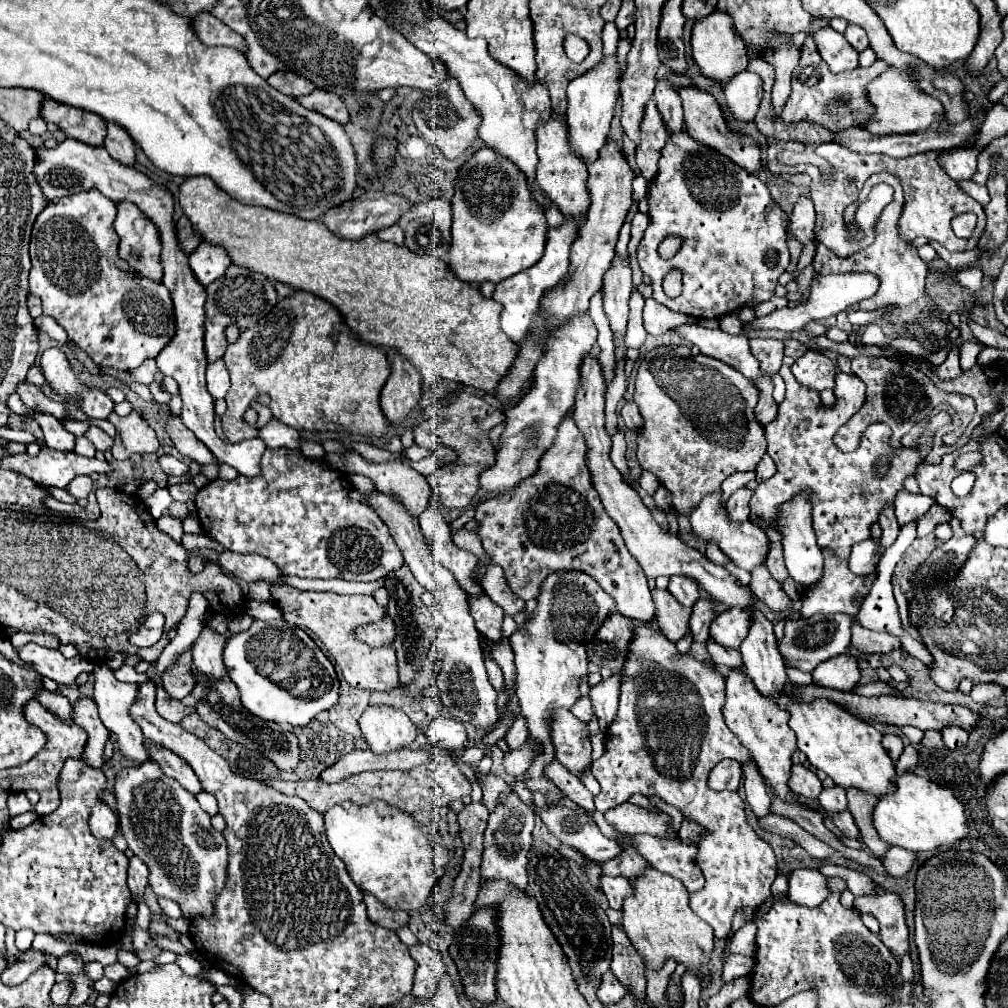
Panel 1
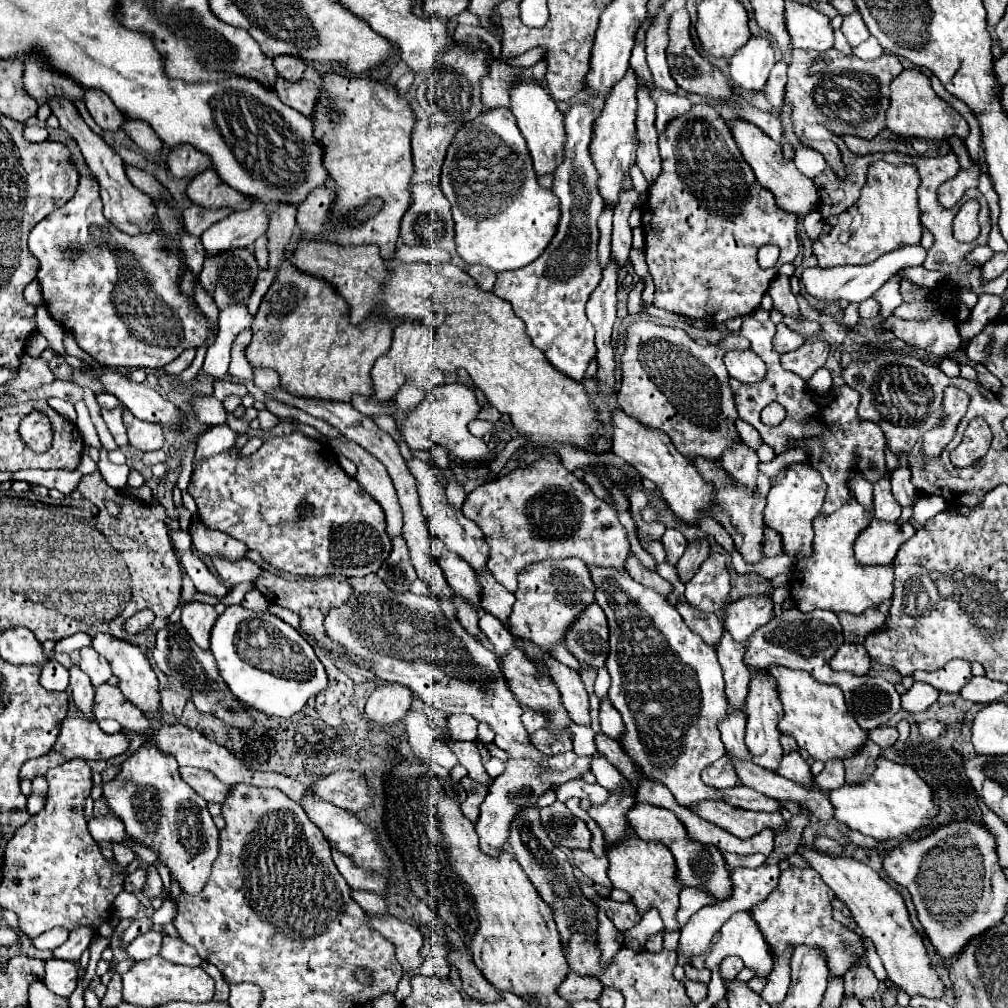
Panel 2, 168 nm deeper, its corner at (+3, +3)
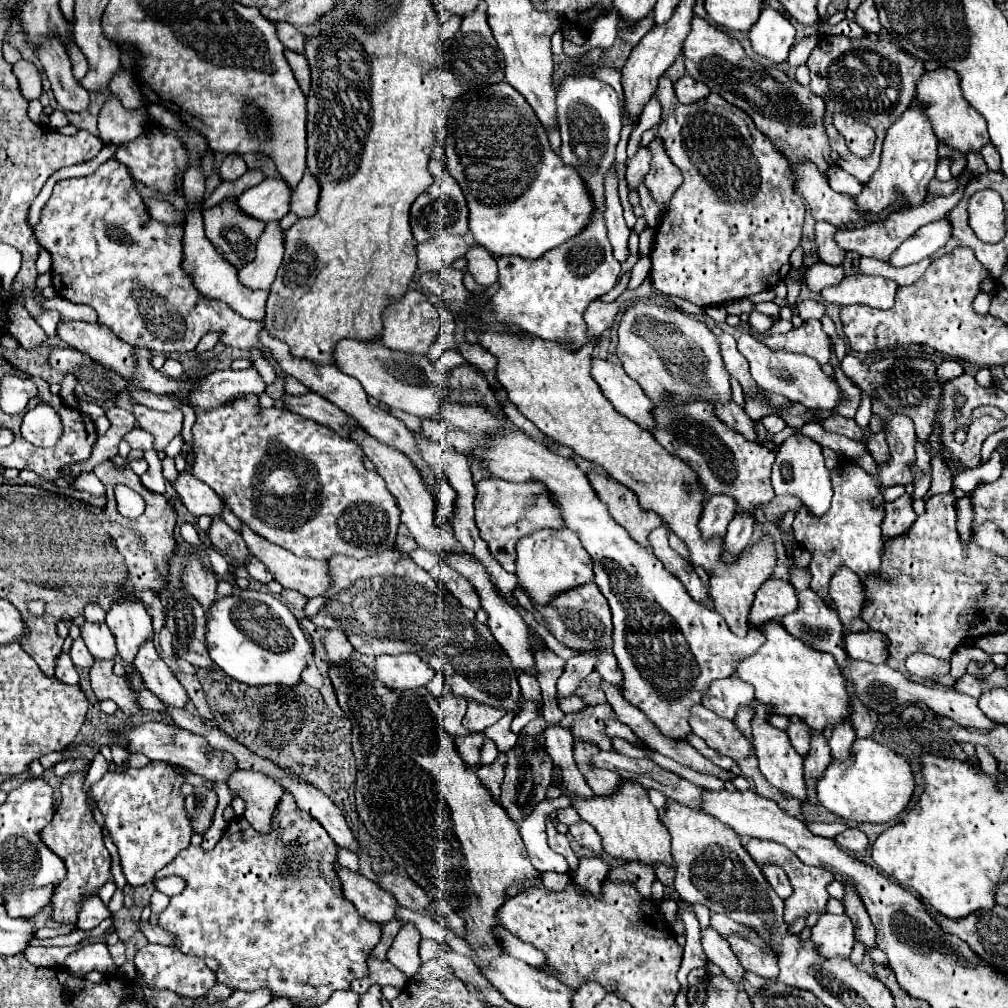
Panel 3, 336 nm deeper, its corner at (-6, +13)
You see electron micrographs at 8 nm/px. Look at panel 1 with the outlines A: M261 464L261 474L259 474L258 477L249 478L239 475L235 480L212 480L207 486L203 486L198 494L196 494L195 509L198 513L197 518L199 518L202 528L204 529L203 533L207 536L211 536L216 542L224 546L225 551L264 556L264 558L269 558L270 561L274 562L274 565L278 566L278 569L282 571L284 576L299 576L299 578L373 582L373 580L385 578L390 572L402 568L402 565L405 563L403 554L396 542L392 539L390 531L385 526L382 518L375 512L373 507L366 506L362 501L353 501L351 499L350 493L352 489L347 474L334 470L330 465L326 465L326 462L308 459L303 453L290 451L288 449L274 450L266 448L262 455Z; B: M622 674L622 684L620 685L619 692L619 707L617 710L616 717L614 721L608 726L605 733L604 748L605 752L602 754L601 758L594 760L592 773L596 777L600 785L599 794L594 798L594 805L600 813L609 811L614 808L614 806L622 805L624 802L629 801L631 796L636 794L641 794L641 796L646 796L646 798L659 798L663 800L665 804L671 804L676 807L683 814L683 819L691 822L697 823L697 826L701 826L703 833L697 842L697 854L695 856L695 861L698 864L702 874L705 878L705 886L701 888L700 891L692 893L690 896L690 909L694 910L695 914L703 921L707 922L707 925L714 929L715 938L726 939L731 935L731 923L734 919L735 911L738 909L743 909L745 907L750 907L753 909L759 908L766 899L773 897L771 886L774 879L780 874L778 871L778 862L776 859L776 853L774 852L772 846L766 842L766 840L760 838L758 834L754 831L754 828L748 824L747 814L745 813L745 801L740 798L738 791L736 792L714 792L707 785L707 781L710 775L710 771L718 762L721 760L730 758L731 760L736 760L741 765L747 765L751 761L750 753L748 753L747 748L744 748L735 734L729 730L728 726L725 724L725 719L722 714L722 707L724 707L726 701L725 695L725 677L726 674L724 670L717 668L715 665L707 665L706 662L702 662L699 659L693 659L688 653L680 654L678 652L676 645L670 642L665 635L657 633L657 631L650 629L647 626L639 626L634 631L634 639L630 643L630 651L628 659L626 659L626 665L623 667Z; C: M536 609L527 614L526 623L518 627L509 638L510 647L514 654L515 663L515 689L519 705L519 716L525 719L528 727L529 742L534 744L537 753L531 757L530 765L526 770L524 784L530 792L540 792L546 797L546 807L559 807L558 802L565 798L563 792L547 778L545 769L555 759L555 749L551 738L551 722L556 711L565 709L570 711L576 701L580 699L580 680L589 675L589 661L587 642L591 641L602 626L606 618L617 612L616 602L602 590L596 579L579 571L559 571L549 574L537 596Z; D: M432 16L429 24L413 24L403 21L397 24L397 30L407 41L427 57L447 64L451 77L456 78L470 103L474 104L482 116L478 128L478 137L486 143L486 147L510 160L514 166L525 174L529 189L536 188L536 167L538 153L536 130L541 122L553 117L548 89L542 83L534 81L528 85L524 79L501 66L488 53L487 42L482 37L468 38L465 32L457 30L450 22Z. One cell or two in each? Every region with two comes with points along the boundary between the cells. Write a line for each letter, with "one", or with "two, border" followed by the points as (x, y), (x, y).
A: one
B: one
C: one
D: one

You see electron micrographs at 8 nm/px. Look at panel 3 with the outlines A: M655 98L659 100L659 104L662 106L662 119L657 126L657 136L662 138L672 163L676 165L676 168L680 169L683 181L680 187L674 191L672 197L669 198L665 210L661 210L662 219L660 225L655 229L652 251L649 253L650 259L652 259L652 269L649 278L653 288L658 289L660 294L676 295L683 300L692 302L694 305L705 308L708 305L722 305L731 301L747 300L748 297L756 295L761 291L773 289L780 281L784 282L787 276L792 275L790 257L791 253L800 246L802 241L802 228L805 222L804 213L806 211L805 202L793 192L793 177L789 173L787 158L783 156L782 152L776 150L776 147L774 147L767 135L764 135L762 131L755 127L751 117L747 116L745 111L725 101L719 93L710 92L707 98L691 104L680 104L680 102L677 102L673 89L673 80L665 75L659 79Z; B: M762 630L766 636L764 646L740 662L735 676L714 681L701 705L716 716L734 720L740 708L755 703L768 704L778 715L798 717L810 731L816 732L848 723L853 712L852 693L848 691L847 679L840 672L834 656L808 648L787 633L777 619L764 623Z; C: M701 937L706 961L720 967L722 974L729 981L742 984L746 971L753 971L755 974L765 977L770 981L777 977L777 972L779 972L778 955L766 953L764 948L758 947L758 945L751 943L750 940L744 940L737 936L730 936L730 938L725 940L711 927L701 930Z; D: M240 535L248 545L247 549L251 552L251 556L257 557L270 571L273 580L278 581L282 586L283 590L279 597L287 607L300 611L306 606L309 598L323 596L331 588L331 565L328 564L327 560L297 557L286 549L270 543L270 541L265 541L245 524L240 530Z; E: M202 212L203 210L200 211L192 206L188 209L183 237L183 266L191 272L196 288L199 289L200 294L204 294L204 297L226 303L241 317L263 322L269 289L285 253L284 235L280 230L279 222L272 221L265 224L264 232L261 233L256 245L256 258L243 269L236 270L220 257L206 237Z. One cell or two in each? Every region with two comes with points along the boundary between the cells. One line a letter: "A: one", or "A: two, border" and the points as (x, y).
A: one
B: two, border (735, 675), (752, 686), (756, 702)
C: two, border (727, 940), (735, 957), (746, 970)
D: two, border (283, 589), (293, 589), (308, 598)
E: two, border (238, 270), (236, 273), (237, 278), (245, 287), (254, 290), (264, 289), (268, 292)

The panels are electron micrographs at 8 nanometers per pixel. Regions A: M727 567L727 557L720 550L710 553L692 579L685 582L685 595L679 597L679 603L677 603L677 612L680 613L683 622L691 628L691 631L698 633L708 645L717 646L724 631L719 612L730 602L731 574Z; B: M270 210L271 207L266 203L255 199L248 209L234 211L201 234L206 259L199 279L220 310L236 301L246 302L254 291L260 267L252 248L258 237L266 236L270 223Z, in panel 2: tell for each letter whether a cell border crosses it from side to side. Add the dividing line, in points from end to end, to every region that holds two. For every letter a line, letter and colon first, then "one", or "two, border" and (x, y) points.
A: two, border (684, 595), (691, 605), (701, 610), (718, 613)
B: two, border (251, 250), (245, 246), (232, 247), (206, 257)

